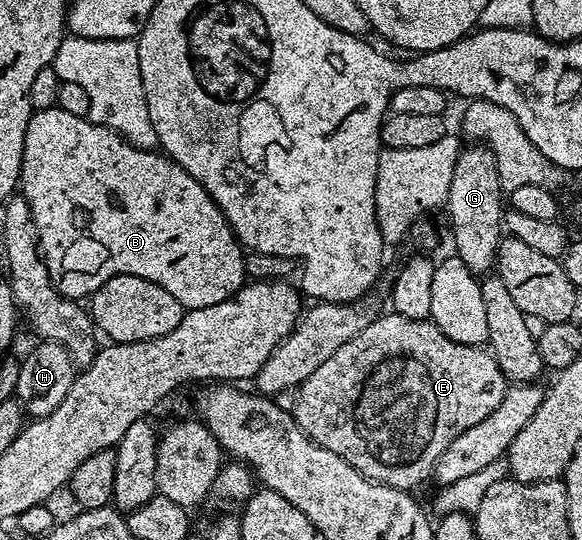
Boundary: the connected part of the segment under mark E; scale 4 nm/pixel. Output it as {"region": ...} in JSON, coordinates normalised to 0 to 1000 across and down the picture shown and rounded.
{"region":[[[679,581],[641,591],[581,656],[560,667],[507,720],[509,785],[546,826],[588,848],[632,889],[672,904],[715,907],[749,870],[756,843],[784,811],[856,759],[869,706],[844,650],[789,637],[742,598]]]}

